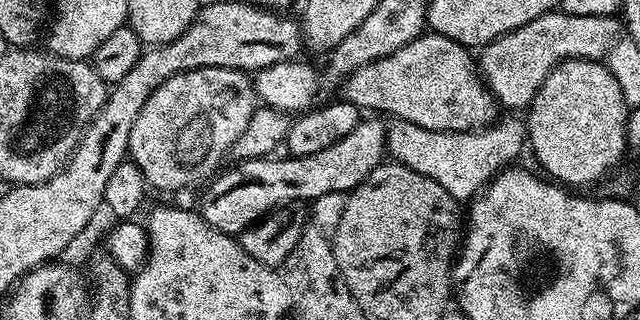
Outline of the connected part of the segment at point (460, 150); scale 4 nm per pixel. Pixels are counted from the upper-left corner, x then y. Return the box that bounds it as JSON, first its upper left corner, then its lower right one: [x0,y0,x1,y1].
[428,117,528,200]

